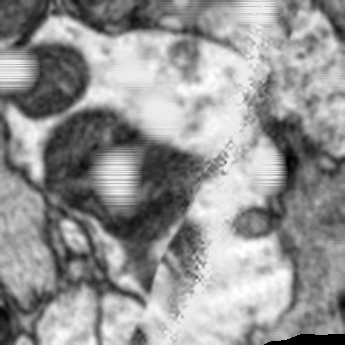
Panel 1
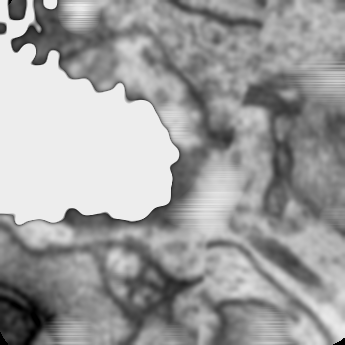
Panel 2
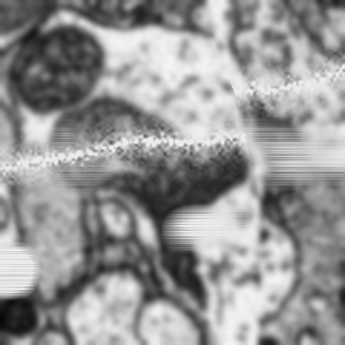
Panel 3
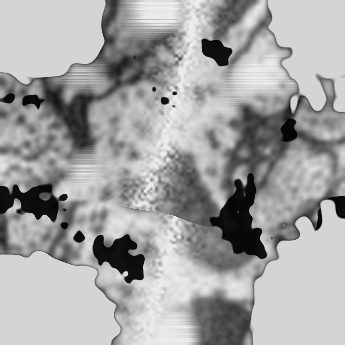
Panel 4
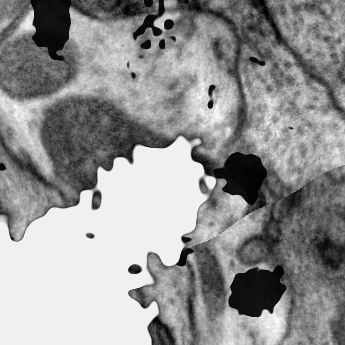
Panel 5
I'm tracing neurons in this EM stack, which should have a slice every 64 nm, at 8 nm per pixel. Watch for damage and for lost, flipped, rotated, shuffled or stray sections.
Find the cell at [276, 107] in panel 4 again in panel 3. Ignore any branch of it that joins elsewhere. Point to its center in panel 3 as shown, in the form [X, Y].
[171, 341]

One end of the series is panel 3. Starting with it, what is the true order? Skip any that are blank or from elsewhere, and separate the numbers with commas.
3, 1, 5, 2, 4

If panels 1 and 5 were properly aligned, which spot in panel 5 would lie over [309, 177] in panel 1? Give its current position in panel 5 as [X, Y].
[308, 200]

